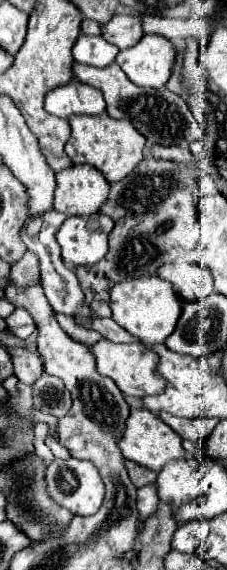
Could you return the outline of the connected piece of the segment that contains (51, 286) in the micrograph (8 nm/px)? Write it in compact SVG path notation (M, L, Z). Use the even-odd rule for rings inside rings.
M48 211L41 216L29 218L22 232L22 240L25 242L25 246L39 256L39 262L41 262L39 266L41 266L41 274L43 274L43 282L41 284L43 284L43 292L45 292L49 304L53 306L55 312L73 316L79 324L83 324L89 330L99 332L107 340L113 340L113 342L133 342L133 340L137 340L137 338L131 338L121 326L117 326L113 322L113 318L97 318L97 316L93 316L89 304L85 302L85 296L81 292L81 286L79 286L79 280L77 280L75 272L69 266L65 266L65 262L61 260L61 252L59 252L61 248L59 248L55 235L66 218L64 214L57 211Z

